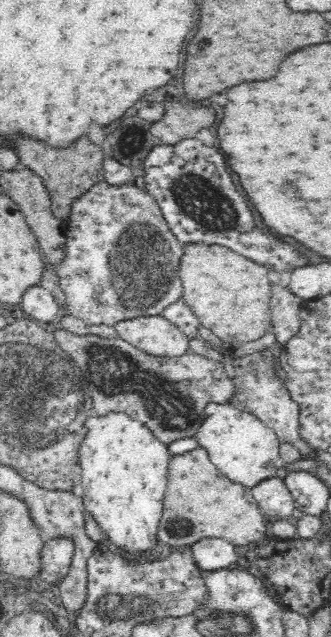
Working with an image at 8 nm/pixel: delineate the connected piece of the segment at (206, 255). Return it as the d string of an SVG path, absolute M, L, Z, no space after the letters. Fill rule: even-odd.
M187 246L178 276L185 287L182 301L223 342L232 346L260 339L272 329L267 269L224 246Z

